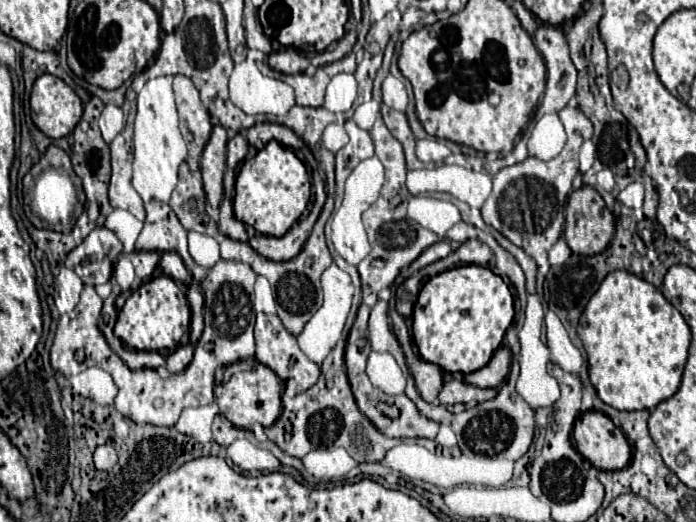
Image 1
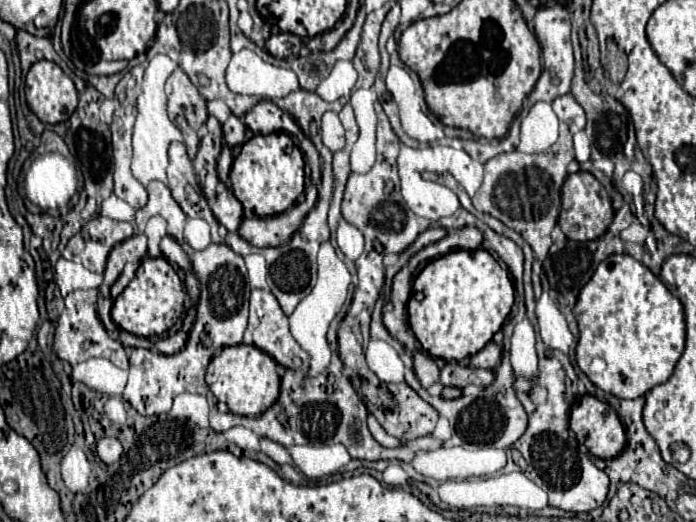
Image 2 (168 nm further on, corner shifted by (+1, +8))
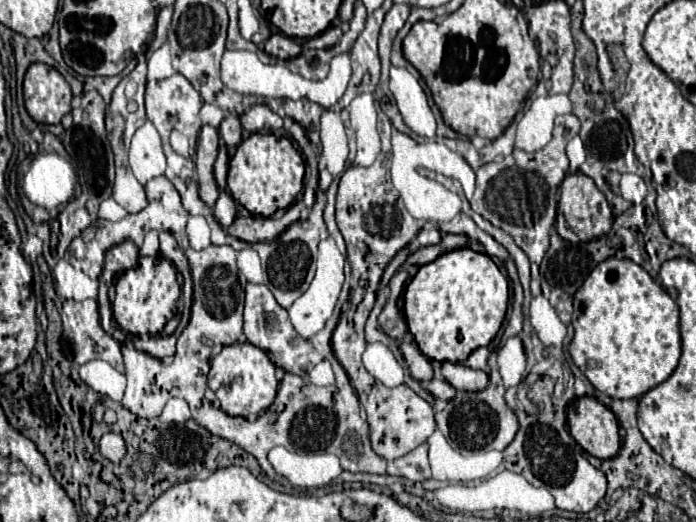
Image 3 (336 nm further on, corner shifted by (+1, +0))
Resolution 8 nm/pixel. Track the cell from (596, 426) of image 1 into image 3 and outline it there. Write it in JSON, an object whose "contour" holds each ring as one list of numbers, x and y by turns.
{"contour":[[574,398,568,406,568,428,574,440,594,458,610,460,618,456,618,420,610,408,596,398]]}

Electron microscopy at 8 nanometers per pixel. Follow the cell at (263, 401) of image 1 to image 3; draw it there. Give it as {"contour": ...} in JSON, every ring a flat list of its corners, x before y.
{"contour":[[236,342,230,346,224,346,218,356,210,362,210,374,208,374,208,388,216,394,216,400,220,408,230,416,242,416,242,418,256,418,276,398,278,380,274,376,276,366,268,358,268,354,250,342]]}

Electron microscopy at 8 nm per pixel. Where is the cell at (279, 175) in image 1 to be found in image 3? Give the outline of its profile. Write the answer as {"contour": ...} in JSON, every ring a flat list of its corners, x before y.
{"contour":[[252,134,244,140,230,160,228,190,232,198,250,214,272,216,292,206,304,186,304,160,286,136]]}

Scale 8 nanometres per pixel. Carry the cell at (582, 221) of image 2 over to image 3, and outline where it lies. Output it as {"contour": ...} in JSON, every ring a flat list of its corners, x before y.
{"contour":[[582,172,576,174,568,174,564,178,564,182,560,184,560,202,558,202,558,222,556,222,556,230,560,234,560,238,568,240,568,242,590,242,594,238,600,238,604,234,610,232,612,228,612,208,606,202,604,194,596,188,594,180,584,176]]}

